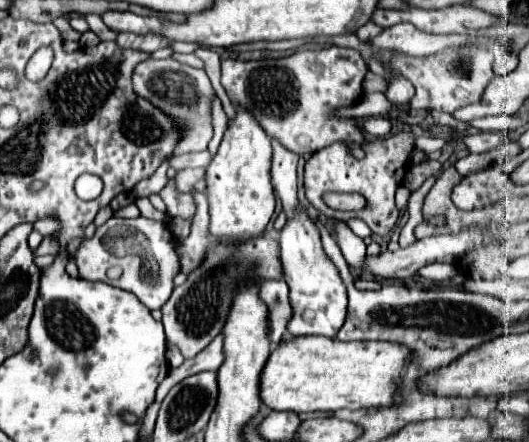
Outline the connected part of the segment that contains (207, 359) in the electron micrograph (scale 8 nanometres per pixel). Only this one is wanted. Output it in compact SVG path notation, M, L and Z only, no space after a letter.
M218 335L206 349L202 349L202 353L198 353L198 357L192 357L190 361L184 359L184 363L178 369L170 369L166 379L158 385L158 393L154 401L162 401L166 397L166 393L182 379L196 375L200 371L216 371L224 361L224 353L222 353L222 335Z

